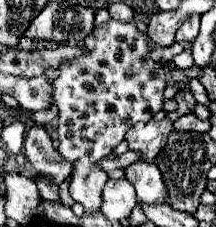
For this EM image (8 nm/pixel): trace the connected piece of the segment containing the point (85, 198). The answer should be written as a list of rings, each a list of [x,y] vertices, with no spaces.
[[[110,19],[104,25],[94,27],[92,33],[84,37],[84,49],[86,55],[74,57],[74,59],[64,59],[58,67],[56,73],[58,77],[54,79],[54,103],[58,107],[58,153],[72,163],[72,177],[70,177],[70,195],[74,201],[80,201],[84,209],[96,211],[100,209],[102,203],[102,187],[108,181],[108,173],[102,169],[100,161],[108,155],[114,153],[116,145],[124,139],[126,131],[140,123],[140,121],[150,121],[164,105],[164,89],[168,81],[168,71],[166,65],[154,61],[150,57],[152,47],[148,45],[148,37],[140,33],[140,29],[134,23],[124,23],[118,19]]]

